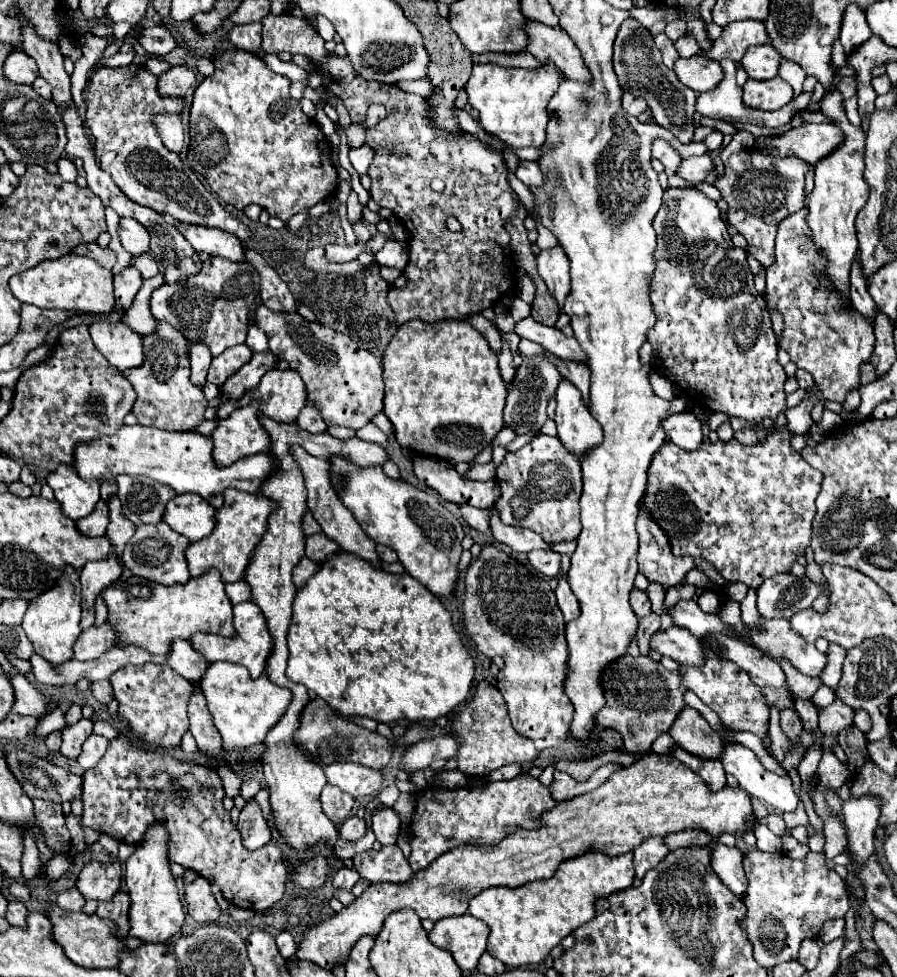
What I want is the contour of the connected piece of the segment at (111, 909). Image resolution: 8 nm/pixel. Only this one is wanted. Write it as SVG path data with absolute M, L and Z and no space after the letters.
M119 891L113 901L107 901L107 903L99 903L97 905L97 911L95 911L99 917L105 917L105 919L111 919L119 929L117 929L117 937L127 937L129 933L129 921L127 921L127 915L129 915L129 897L127 893Z

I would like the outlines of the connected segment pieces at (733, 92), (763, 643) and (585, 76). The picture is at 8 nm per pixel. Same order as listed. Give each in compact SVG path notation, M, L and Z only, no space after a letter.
M725 58L720 61L720 64L724 69L725 77L723 77L723 81L717 85L717 89L699 95L699 109L697 109L697 111L699 111L701 115L713 117L713 119L721 119L721 121L727 121L727 123L731 123L731 121L741 121L741 123L761 125L761 127L783 127L783 125L787 125L789 119L791 119L791 111L793 111L793 107L797 107L797 109L805 109L805 107L811 103L813 93L801 93L795 101L791 101L789 105L785 105L783 109L777 109L777 111L751 109L751 107L743 105L743 101L741 101L741 87L739 87L736 82L736 63L729 58Z
M761 619L765 625L765 633L751 631L749 637L753 639L753 645L775 659L787 657L793 667L797 667L803 675L817 677L825 663L827 655L819 653L813 643L807 643L803 637L795 635L787 619Z
M527 19L525 33L529 41L527 53L531 53L537 61L551 63L565 79L575 79L583 83L591 81L591 75L583 63L577 45L563 29Z

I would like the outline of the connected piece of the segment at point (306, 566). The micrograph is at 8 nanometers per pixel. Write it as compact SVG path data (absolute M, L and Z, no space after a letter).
M303 557L303 559L297 563L297 567L293 569L293 583L295 583L295 587L301 589L303 583L317 571L317 567L319 567L317 563L313 563L311 559Z

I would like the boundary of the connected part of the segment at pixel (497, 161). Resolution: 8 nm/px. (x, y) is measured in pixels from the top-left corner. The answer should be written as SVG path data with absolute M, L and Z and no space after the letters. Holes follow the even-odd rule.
M269 13L267 17L263 17L261 23L263 23L261 49L265 53L275 53L275 55L279 55L281 51L289 51L291 55L301 53L311 57L323 77L323 87L343 101L343 105L351 115L351 121L363 123L365 111L373 103L381 103L387 109L387 117L379 121L375 127L367 129L365 143L375 149L375 157L369 167L369 177L371 177L369 193L379 207L391 209L393 215L401 221L401 225L409 233L411 257L409 257L409 265L403 271L403 275L407 277L407 285L403 289L389 291L389 305L395 313L397 325L403 325L411 319L421 319L421 321L467 319L467 315L475 315L491 307L493 301L497 301L501 295L513 293L517 287L517 267L513 263L513 253L509 247L509 233L503 229L503 223L505 219L515 215L519 197L509 187L503 155L487 147L485 143L481 143L471 133L447 133L431 127L429 119L425 117L427 103L423 101L421 95L405 93L395 85L365 81L355 73L355 69L351 67L351 61L347 61L349 57L341 59L325 51L323 47L325 41L305 19L295 19L291 13L281 13L281 15ZM435 177L445 181L443 193L431 191L429 183ZM447 217L455 217L463 225L461 233L451 233L447 229L445 225Z

